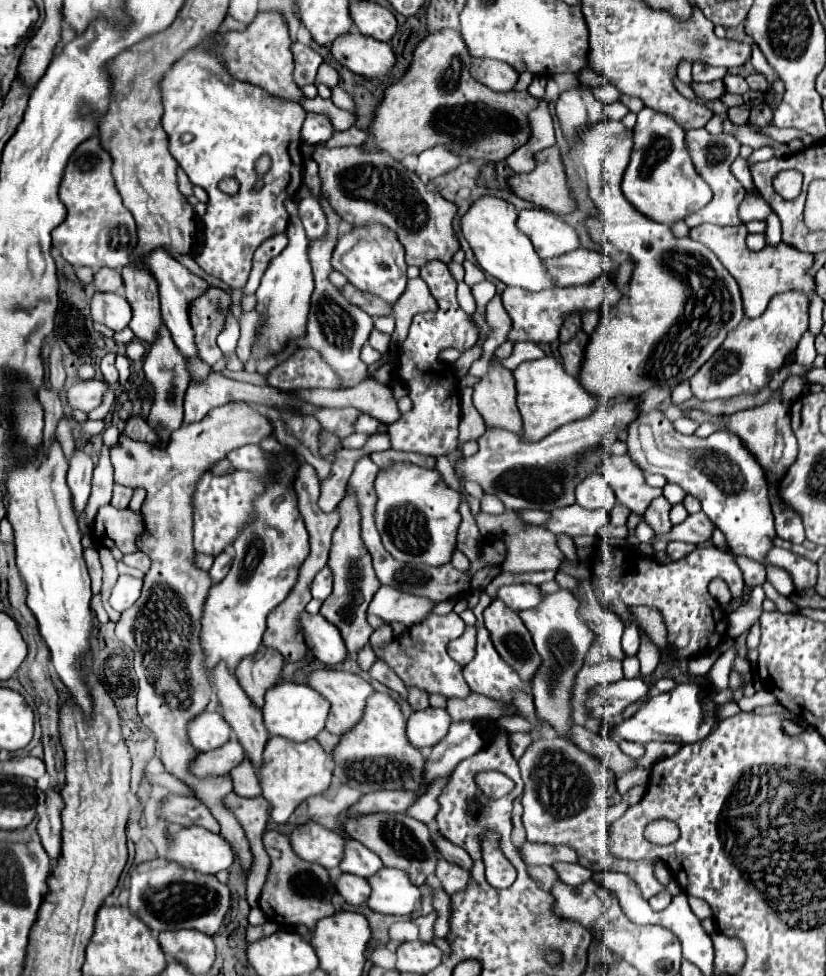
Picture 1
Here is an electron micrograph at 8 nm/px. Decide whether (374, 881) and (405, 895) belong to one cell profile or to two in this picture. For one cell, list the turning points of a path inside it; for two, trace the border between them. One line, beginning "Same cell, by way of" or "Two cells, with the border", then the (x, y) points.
Same cell, by way of (390, 889)

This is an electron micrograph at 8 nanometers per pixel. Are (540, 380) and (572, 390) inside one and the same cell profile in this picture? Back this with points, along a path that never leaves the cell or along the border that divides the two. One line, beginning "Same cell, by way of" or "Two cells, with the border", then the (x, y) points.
Same cell, by way of (556, 384)

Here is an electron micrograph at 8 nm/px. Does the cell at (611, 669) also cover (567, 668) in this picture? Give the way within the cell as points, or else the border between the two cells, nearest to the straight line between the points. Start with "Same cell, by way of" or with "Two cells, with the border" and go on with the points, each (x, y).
Two cells, with the border (574, 725), (571, 718), (571, 692), (575, 683), (575, 676), (580, 667), (583, 666), (585, 656), (591, 649), (592, 643), (595, 643), (596, 637)

